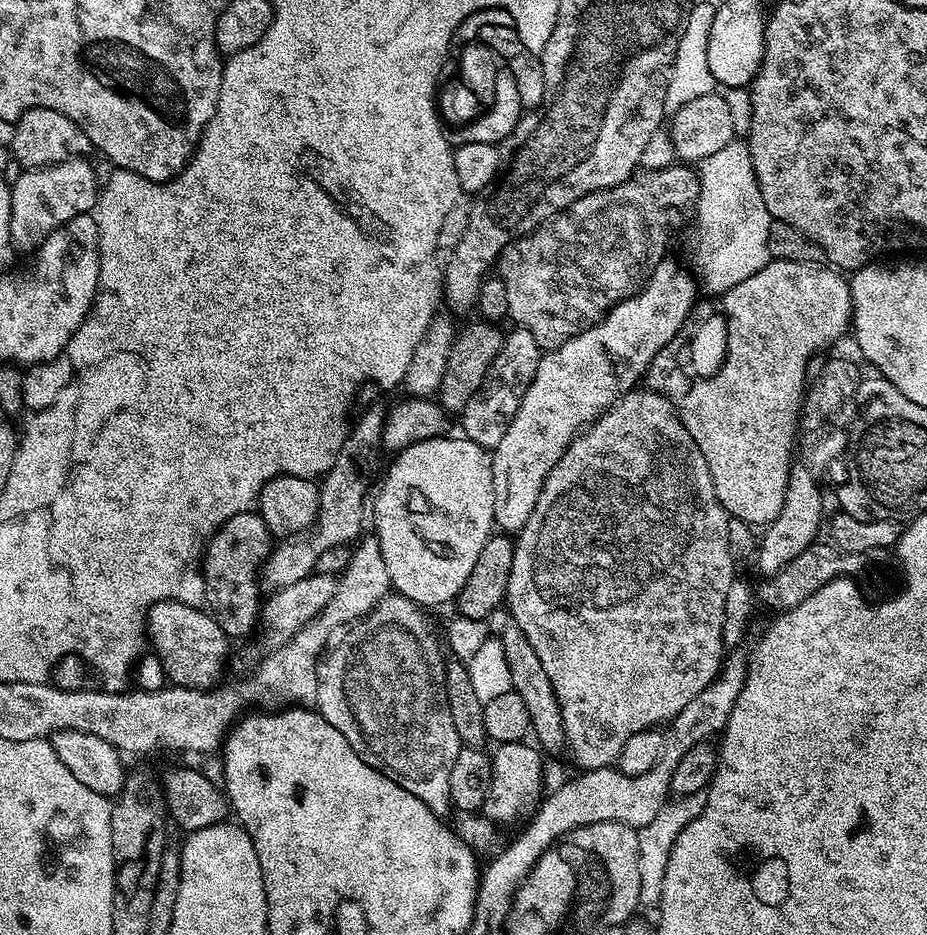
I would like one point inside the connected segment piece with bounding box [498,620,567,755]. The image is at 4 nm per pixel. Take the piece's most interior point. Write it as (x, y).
(528, 678)

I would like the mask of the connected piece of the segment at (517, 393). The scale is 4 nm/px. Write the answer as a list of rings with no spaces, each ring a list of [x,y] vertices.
[[[519,326],[511,330],[512,333],[509,331],[505,335],[502,350],[498,350],[494,362],[490,362],[490,370],[486,370],[482,386],[476,391],[474,398],[466,402],[459,417],[460,424],[464,427],[463,435],[485,450],[494,450],[498,442],[502,442],[514,414],[518,414],[518,406],[526,390],[534,382],[534,374],[538,370],[538,362],[542,355],[542,349],[538,342],[534,342],[534,334],[530,334],[530,330]]]

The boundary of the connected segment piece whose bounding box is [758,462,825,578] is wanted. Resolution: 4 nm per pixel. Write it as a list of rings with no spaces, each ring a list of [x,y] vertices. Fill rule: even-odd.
[[[793,463],[788,475],[786,498],[782,502],[782,510],[778,510],[778,518],[763,529],[758,540],[758,559],[765,577],[772,577],[780,568],[786,566],[792,559],[797,558],[802,550],[818,540],[824,516],[824,500],[820,497],[820,488],[816,485],[817,475],[803,464]],[[824,516],[824,517],[823,517]],[[820,519],[821,524],[820,524]]]

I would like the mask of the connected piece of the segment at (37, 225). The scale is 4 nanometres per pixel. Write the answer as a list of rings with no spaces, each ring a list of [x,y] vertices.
[[[73,158],[48,164],[45,168],[30,168],[11,181],[10,238],[13,249],[35,250],[50,233],[70,222],[70,218],[83,216],[95,209],[98,180],[96,184],[96,172],[88,162],[84,158]]]

